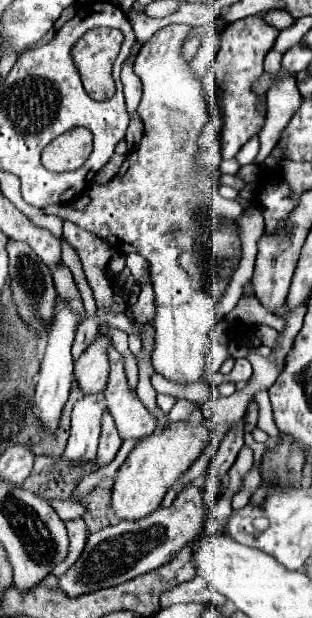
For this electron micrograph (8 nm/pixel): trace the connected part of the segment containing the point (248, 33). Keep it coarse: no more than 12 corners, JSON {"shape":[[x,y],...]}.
{"shape":[[249,16],[219,31],[207,64],[218,94],[223,158],[263,128],[253,84],[279,30]]}

